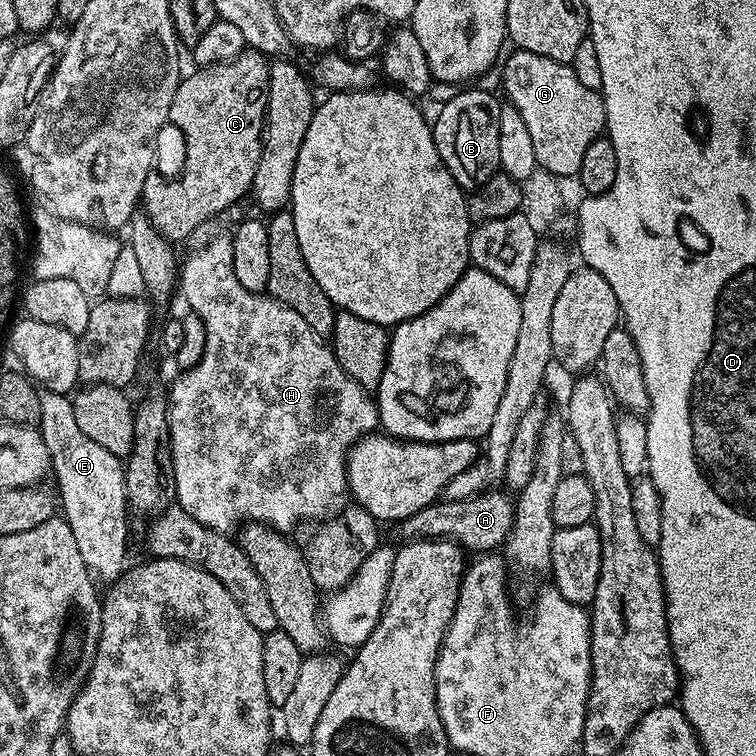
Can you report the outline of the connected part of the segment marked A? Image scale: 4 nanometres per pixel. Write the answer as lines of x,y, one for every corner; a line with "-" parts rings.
486,490
479,496
471,496
468,500
445,500
418,510
418,514
410,514
410,518
399,521
398,528
404,538
427,538
429,540
453,540
461,548
472,554
488,554
499,549
508,539
516,505
507,491
492,492

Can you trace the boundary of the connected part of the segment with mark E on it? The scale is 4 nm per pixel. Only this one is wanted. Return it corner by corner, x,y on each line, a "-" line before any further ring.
40,392
40,418
38,427
42,434
42,442
46,442
51,475
53,477
56,475
57,487
55,486
55,489
58,491
58,504
62,509
62,518
70,526
70,531
74,533
74,542
78,542
78,554
82,554
82,562
86,562
88,571
92,573
97,581
108,580
107,582
115,582
126,571
124,559
128,556
128,516
130,517
130,507
128,505
127,488
124,485
125,461
121,457
110,454
110,450
105,450
103,446
98,446
98,442
90,442
90,438
86,438
86,434
82,434
82,429
78,427
78,422
74,418
74,406
71,399
63,392

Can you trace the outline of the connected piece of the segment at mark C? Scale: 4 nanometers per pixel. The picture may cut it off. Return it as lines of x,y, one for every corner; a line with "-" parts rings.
245,50
240,55
228,60
224,64
214,64
210,68
200,68
193,76
185,75
180,81
178,90
174,94
174,102
170,106
168,119
171,127
176,127
184,135
184,173
177,180
163,180
159,174
153,174
146,178
144,195
142,197
142,208
149,218
150,223
156,227
165,239
171,242
177,240
188,240
192,231
198,226
215,221
215,216
227,213
228,209
239,205
243,196
247,197
252,191
254,174
258,170
258,158
260,157
260,145
264,139
264,115
268,113
268,66
269,61
261,53

